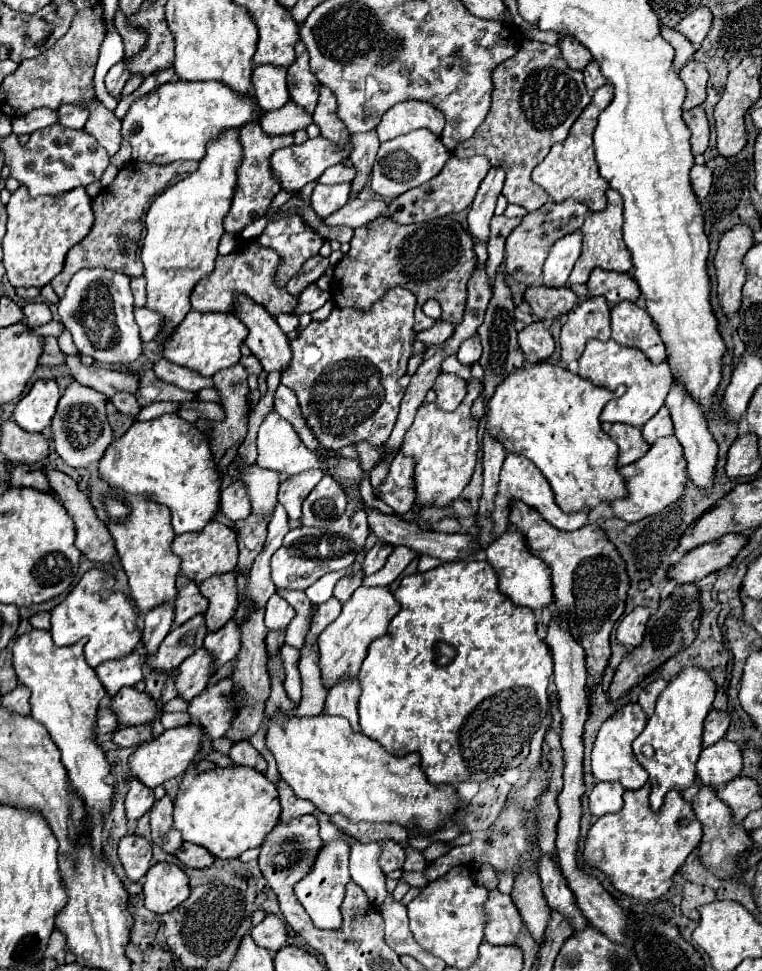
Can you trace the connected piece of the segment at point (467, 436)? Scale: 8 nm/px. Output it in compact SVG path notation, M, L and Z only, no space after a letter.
M478 378L468 380L468 394L454 412L440 410L436 402L424 402L414 418L414 424L404 436L402 452L416 458L416 500L424 506L446 506L460 496L460 490L470 482L478 454L478 420L472 416L472 404L482 394Z

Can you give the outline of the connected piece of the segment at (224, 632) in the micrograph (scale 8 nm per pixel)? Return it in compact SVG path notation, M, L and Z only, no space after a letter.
M228 622L218 632L210 632L204 640L206 650L216 658L216 668L236 658L236 650L240 650L240 630L236 630L236 622Z

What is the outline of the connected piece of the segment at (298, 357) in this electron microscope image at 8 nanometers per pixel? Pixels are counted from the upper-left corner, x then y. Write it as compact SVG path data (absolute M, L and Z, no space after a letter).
M390 288L372 308L334 308L324 322L312 320L300 332L300 336L290 342L294 358L282 376L282 384L296 392L308 426L328 450L340 450L360 440L368 440L372 446L380 446L388 440L388 434L396 424L400 400L404 396L404 388L398 384L398 378L406 374L416 336L414 306L416 294L404 288Z

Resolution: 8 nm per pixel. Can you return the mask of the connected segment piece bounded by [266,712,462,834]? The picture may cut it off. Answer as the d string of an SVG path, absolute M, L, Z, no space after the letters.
M278 712L270 720L266 746L276 758L280 778L288 782L298 798L310 800L316 808L320 808L324 814L344 814L350 822L396 822L408 832L414 828L420 828L422 834L436 832L444 826L446 818L458 812L462 806L460 796L456 792L456 786L436 786L430 784L420 768L420 754L410 752L406 756L392 756L386 752L378 742L372 738L366 738L364 734L356 734L350 728L350 722L340 716L312 716L312 718L286 718L284 712Z

